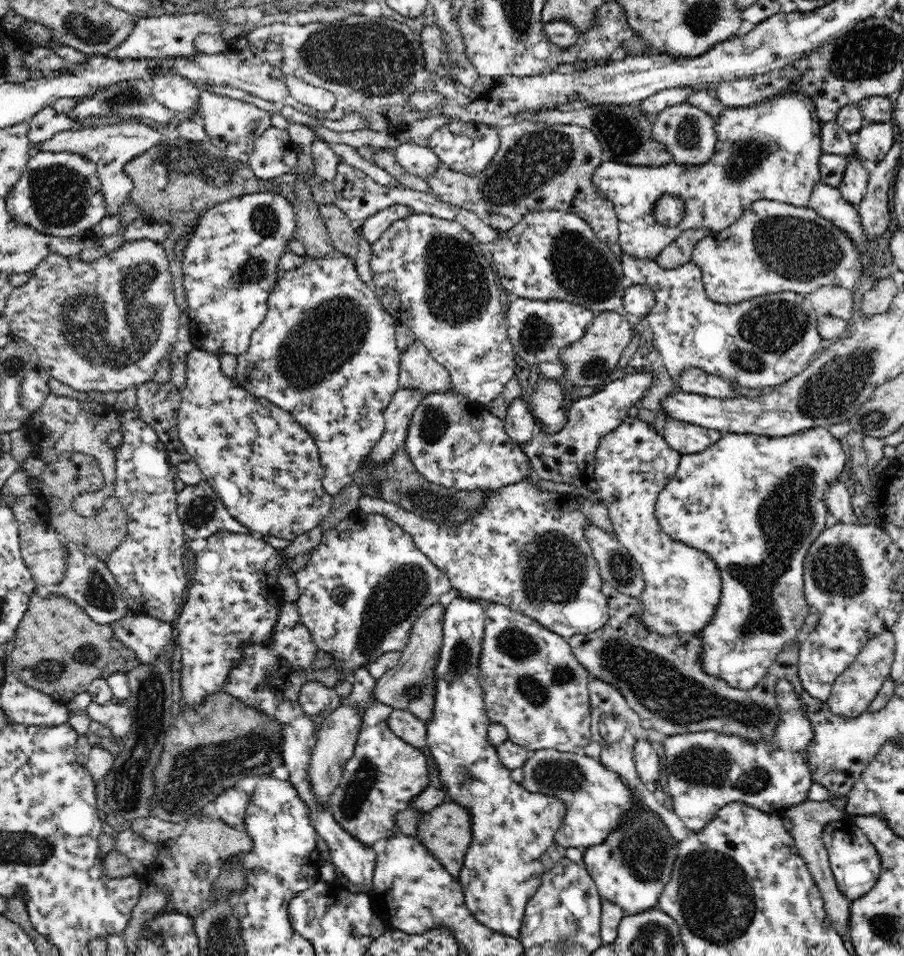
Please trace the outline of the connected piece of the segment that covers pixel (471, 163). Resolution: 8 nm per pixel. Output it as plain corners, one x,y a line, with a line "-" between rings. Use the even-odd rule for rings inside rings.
459,120
438,128
428,138
427,145
434,151
434,154
439,156
440,162
450,170
476,176
476,174
484,173
486,166
494,158
501,145
501,138
497,126
484,126
476,122

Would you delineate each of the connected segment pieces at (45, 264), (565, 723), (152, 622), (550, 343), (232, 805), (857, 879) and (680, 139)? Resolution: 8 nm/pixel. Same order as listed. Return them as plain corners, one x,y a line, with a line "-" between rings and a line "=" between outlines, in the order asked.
134,240
134,242
123,243
121,248
114,250
107,256
98,258
90,263
80,261
74,257
62,257
58,254
48,256
36,269
32,270
31,278
28,283
18,286
12,290
8,296
5,306
5,320
8,322
11,334
28,341
38,353
38,368
49,372
64,385
70,386
73,390
78,391
97,391
101,393
117,392
121,393
128,388
135,386
140,387
142,384
153,380
160,360
166,360
172,354
172,348
176,344
176,336
180,327
181,311
176,305
175,293
173,292
172,274
169,270
169,260
166,250
161,243
148,240
=
490,603
485,611
487,622
480,654
479,679
484,687
484,707
490,722
502,724
509,740
526,750
554,749
585,755
584,748
592,742
588,690
590,674
576,660
571,646
564,637
506,605
=
130,610
128,616
117,620
114,636
136,653
141,664
152,664
172,642
174,629
171,623
138,614
=
511,298
507,310
507,333
515,354
526,360
530,366
542,362
559,361
560,350
578,342
587,328
591,326
596,314
584,309
584,306
558,300
530,300
529,298
=
234,788
223,791
214,800
215,816
222,819
228,826
243,830
244,818
247,815
249,796
241,789
=
849,820
829,823
823,830
822,840
827,850
836,886
848,900
862,898
876,884
882,862
875,846
858,825
=
683,102
655,113
654,119
652,137
666,145
666,149
672,153
675,163
684,166
701,165
711,159
717,136
715,121
707,112
692,105
692,103

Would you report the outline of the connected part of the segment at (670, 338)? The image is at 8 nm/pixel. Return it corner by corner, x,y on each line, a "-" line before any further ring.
622,253
621,266
629,285
650,286
654,292
655,306
646,319
652,327
661,354
661,366
666,368
677,389
680,374
688,368
697,368
725,379
744,392
767,391
800,374
820,350
823,338
818,331
819,317
808,295
784,292
746,299
738,304
724,304
708,298
703,288
701,269
691,261
684,266
665,270
655,261
641,260

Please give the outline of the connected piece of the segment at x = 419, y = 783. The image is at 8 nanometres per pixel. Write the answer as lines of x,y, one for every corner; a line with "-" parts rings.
367,665
359,666
350,681
352,690
347,699
356,709
360,709
362,727
354,755
346,764
338,788
328,798
328,809
347,833
363,845
378,849
398,829
395,814
410,809
414,804
412,800
430,786
430,764
420,749
407,744
390,731
387,718
394,708
374,698
376,679

